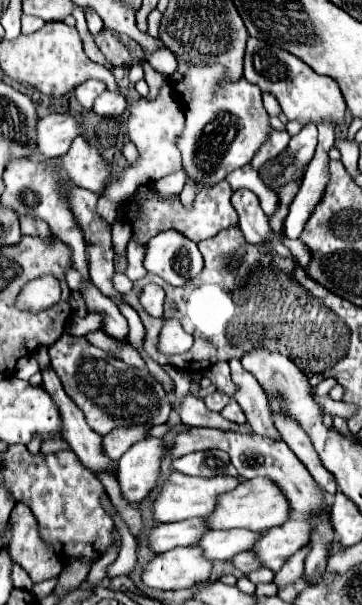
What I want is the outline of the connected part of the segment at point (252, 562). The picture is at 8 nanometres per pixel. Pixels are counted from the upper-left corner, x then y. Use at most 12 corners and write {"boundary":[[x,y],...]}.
{"boundary":[[253,553],[237,555],[231,559],[235,569],[247,575],[259,569],[259,561]]}

